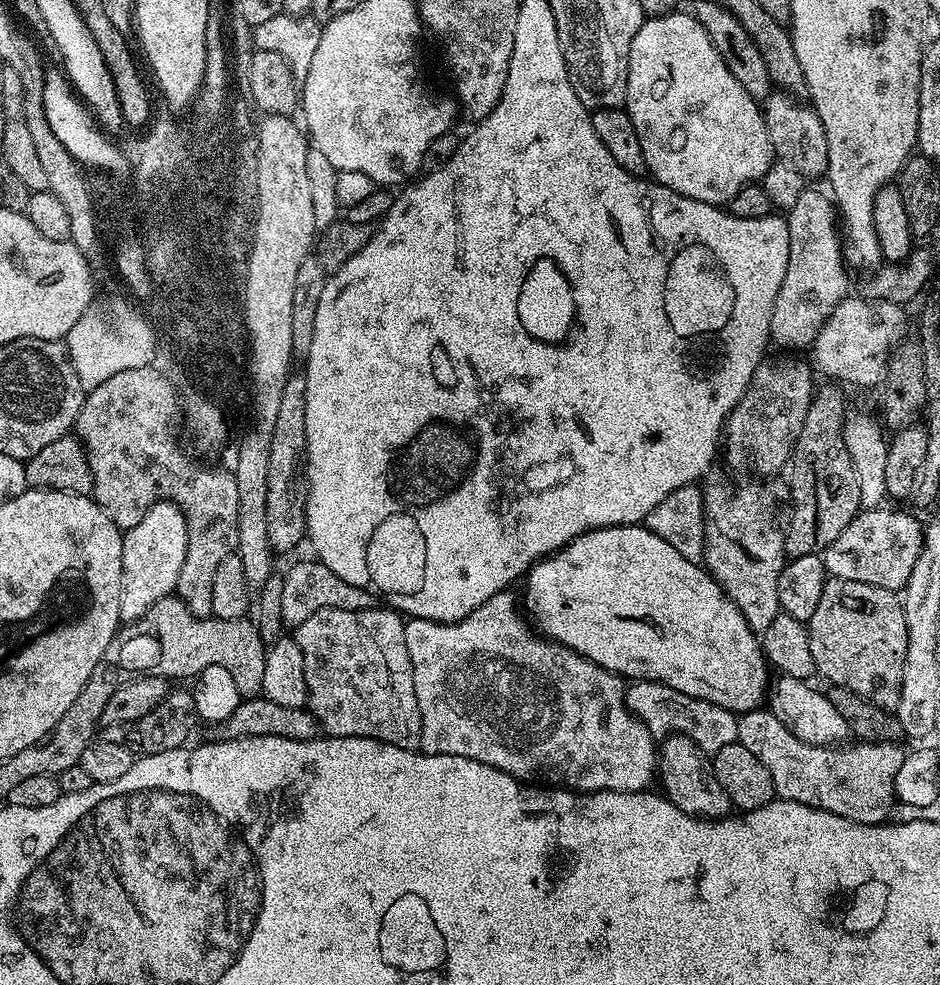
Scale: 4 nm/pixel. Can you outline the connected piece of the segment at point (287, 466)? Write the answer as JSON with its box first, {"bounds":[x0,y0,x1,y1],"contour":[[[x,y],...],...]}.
{"bounds":[266,374,306,553],"contour":[[[303,374],[289,375],[282,390],[278,418],[270,443],[269,474],[266,479],[266,536],[273,553],[288,552],[306,540],[306,378]]]}

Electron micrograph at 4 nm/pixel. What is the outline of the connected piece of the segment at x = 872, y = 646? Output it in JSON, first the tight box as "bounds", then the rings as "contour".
{"bounds":[806,578,906,710],"contour":[[[835,578],[825,579],[818,610],[806,622],[810,638],[810,654],[816,663],[817,673],[825,676],[829,685],[854,690],[874,706],[895,710],[902,694],[902,666],[906,662],[906,614],[901,597],[896,592],[880,589],[866,582],[850,582]]]}

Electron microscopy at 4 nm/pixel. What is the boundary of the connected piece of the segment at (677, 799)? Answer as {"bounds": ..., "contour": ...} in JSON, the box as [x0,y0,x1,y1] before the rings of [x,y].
{"bounds":[658,734,729,818],"contour":[[[679,734],[667,737],[659,745],[658,752],[658,780],[664,783],[662,792],[671,804],[697,818],[724,818],[729,815],[728,795],[722,786],[718,786],[709,753],[702,751],[689,736]]]}

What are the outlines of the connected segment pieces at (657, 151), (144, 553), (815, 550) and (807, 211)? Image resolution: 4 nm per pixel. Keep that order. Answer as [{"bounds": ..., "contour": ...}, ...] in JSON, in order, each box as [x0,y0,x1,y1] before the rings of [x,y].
[{"bounds":[626,10,774,206],"contour":[[[684,10],[670,12],[666,16],[654,16],[645,19],[644,25],[638,30],[638,34],[634,34],[634,42],[630,42],[630,58],[628,59],[628,85],[626,86],[626,111],[630,122],[634,122],[634,130],[638,134],[638,143],[642,145],[642,158],[647,175],[655,180],[657,184],[666,186],[670,190],[674,190],[678,194],[682,194],[686,198],[694,198],[698,202],[706,202],[717,206],[727,205],[730,198],[734,198],[734,194],[738,194],[738,190],[742,190],[742,186],[754,184],[763,181],[766,170],[770,170],[770,166],[774,162],[774,153],[772,151],[772,143],[770,142],[770,134],[766,134],[766,122],[764,121],[764,113],[761,105],[750,94],[746,94],[746,90],[738,83],[738,78],[734,78],[734,74],[730,74],[730,70],[726,70],[726,62],[722,62],[722,54],[718,54],[718,50],[714,50],[714,42],[710,42],[710,34],[706,34],[706,30],[702,30],[702,26],[697,22],[695,16]]]},{"bounds":[120,499,186,622],"contour":[[[160,499],[148,508],[136,526],[123,533],[123,538],[120,618],[131,622],[142,618],[154,602],[175,593],[178,574],[182,574],[182,562],[186,562],[186,518],[176,503]]]},{"bounds":[784,382,861,557],"contour":[[[824,382],[815,389],[805,424],[793,446],[790,459],[790,515],[788,530],[784,533],[785,557],[823,553],[861,511],[858,474],[844,441],[846,413],[843,390],[836,382]]]},{"bounds":[768,190,849,350],"contour":[[[806,190],[794,202],[792,208],[787,209],[786,219],[790,230],[790,258],[786,258],[786,278],[776,295],[776,304],[772,307],[770,330],[768,331],[771,343],[780,350],[794,350],[790,348],[809,349],[827,322],[832,310],[838,306],[840,300],[849,295],[848,276],[844,273],[846,261],[842,247],[842,232],[838,227],[838,213],[833,201],[820,192]]]}]

